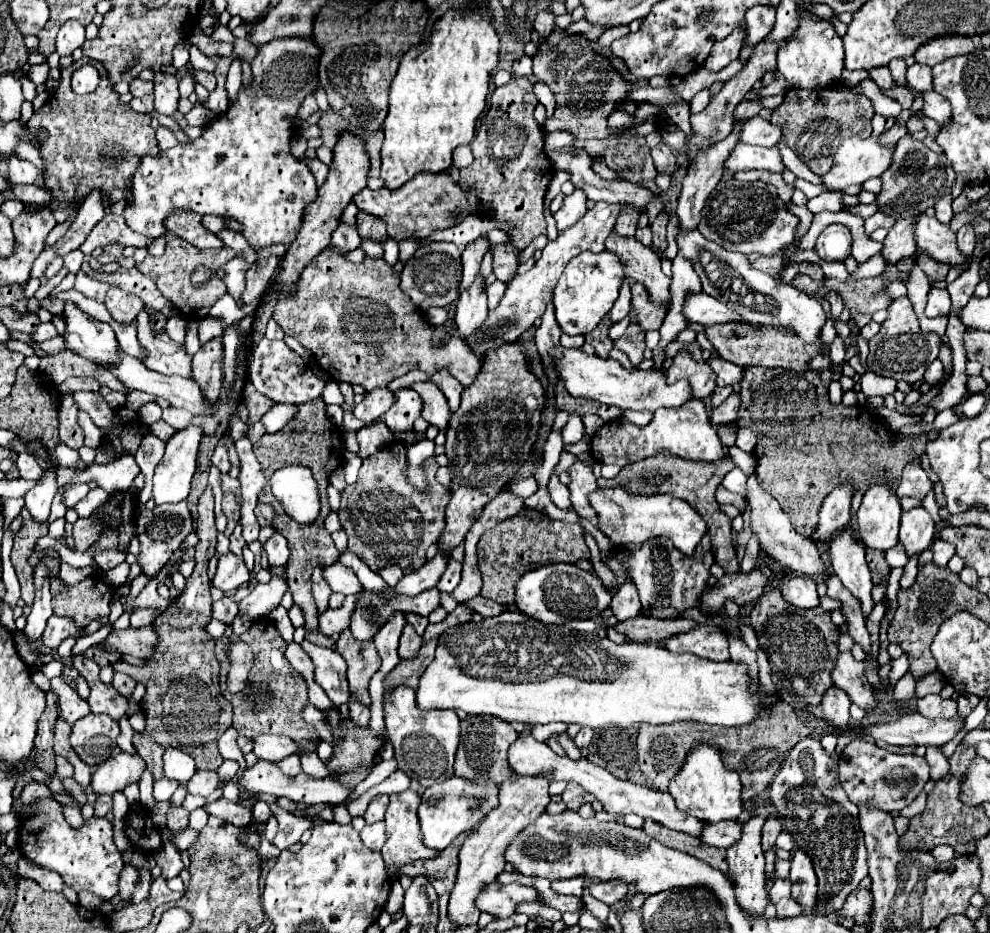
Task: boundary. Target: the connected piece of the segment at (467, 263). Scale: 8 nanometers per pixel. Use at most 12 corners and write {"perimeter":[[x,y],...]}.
{"perimeter":[[478,237],[462,251],[464,277],[460,289],[472,283],[488,251],[488,237]]}

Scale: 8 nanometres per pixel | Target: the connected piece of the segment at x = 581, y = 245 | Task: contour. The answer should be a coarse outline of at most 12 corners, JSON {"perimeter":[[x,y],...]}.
{"perimeter":[[599,202],[508,283],[464,339],[484,359],[542,317],[564,265],[604,251],[621,204]]}

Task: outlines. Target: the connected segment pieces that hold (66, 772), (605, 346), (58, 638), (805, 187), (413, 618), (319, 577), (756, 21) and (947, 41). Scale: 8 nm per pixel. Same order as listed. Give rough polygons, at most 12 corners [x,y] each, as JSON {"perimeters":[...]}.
{"perimeters":[[[56,756],[56,773],[63,779],[72,777],[74,767]],[[604,317],[586,343],[594,345],[596,355],[608,357],[614,343],[608,337],[610,319]],[[66,617],[48,619],[42,643],[56,651],[66,637],[82,637]],[[799,178],[795,188],[811,199],[822,192],[832,191]],[[408,613],[408,623],[422,637],[428,625],[428,617]],[[316,565],[312,573],[312,595],[320,613],[328,609],[332,595],[324,579],[324,565]],[[754,5],[746,11],[746,41],[764,41],[774,27],[774,9]],[[948,33],[920,45],[916,63],[934,67],[974,51],[970,37]]]}

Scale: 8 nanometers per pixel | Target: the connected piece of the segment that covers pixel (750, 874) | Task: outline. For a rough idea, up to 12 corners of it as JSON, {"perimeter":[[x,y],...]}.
{"perimeter":[[760,807],[726,849],[740,907],[764,913],[768,903]]}

